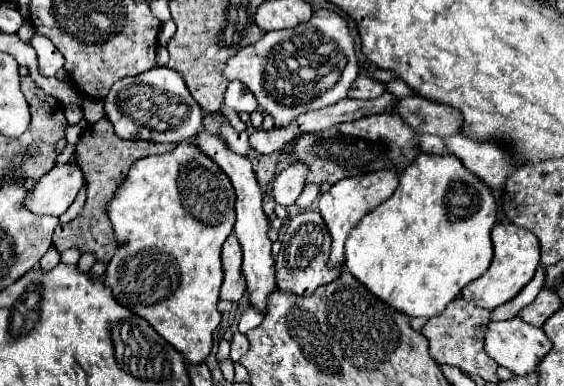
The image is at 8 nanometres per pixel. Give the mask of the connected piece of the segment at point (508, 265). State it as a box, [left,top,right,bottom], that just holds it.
[461,222,539,310]

